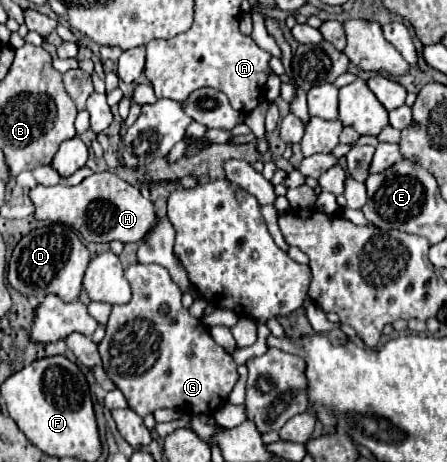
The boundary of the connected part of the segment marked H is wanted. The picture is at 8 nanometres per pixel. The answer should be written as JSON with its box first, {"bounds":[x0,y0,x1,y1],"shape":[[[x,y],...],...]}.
{"bounds":[31,171,157,243],"shape":[[[103,171],[93,173],[83,179],[79,185],[69,187],[57,183],[53,187],[33,187],[31,201],[35,205],[35,217],[39,221],[57,221],[79,231],[85,241],[93,243],[137,243],[143,241],[145,235],[155,227],[157,211],[155,205],[141,195],[141,191],[127,181],[119,179],[115,173]]]}

